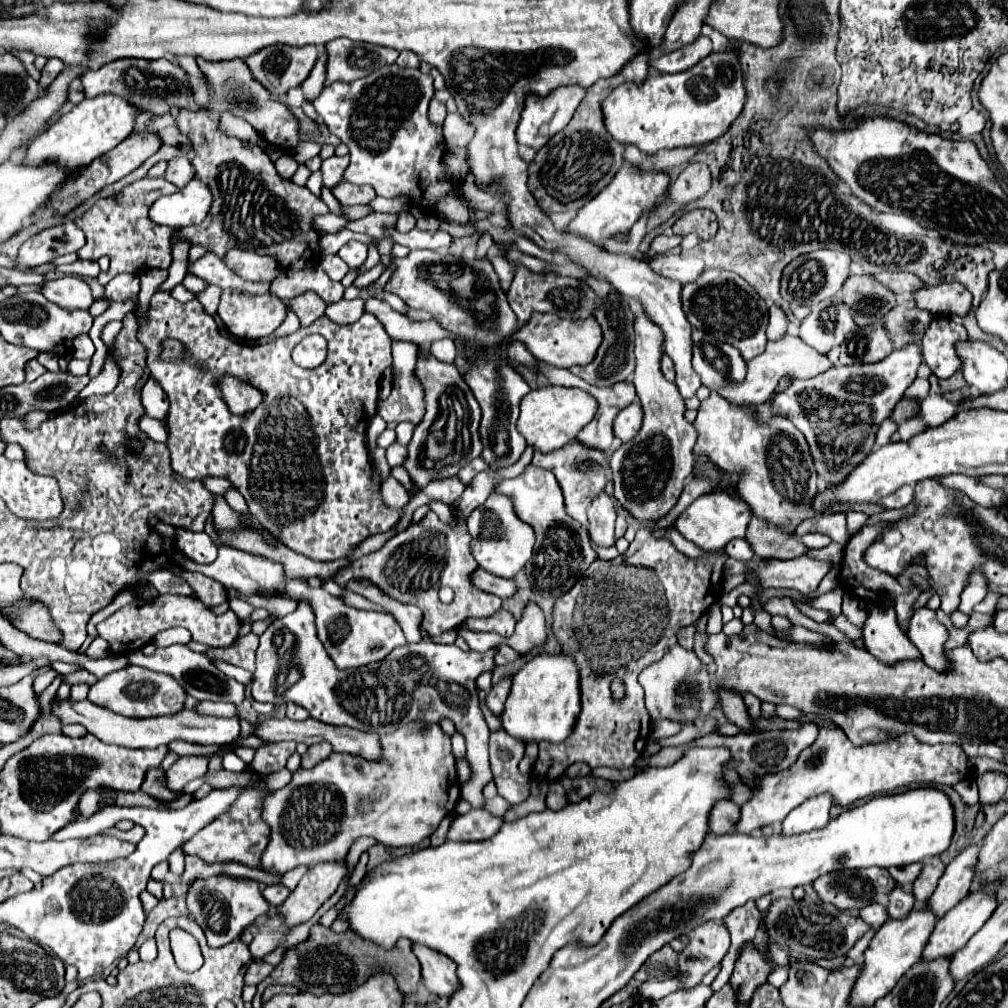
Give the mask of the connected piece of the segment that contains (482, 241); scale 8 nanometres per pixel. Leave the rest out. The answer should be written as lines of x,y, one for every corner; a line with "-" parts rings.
484,232
477,243
476,257
478,259
487,258
489,248
495,244
492,236
488,232

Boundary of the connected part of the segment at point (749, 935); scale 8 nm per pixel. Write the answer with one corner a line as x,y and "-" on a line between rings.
746,902
742,908
736,908
732,910
726,918
724,918
724,924
730,932
730,938
732,938
732,944
730,944
730,950
728,954
724,956
722,960
722,970
718,972
716,980
712,982
712,990
720,990
728,978
732,976
732,970
734,970
734,964
736,964
736,958
740,956
740,950
748,944
748,942
754,942
754,936
760,928
760,922
762,922
762,914
758,912
756,904
754,902

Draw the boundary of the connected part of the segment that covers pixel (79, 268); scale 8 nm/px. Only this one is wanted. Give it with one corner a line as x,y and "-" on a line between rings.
76,260
72,264
66,266
56,266
58,272
62,274
76,274
76,276
98,276
100,274
100,266
98,262
86,262
86,260

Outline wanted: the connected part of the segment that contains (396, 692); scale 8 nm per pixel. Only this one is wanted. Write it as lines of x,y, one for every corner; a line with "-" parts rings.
302,600
298,603
296,612
278,618
272,622
266,632
260,636
260,646
256,650
256,672
254,672
254,686
252,696
256,702
270,702
270,704
284,704
294,702
308,710
308,714
314,720
320,720
324,724
332,726
348,726
370,734
392,734
392,730
408,724
408,722
424,722
424,724
440,724
444,718
454,722
456,732
460,732
466,740
466,760
472,766
472,778
460,788
461,798
466,800
472,808
483,809
483,787
490,782
492,770
488,762
488,726
484,722
484,716
478,708
478,694
476,694
476,678
484,670
494,670
494,650
488,650
484,654
478,652
462,652
458,646
444,646
434,644
432,640
420,640
416,644
406,644
396,648
388,658
366,664
364,668
356,670
338,670
330,656
326,654
322,642
316,636
316,624
314,624
314,612
308,602

